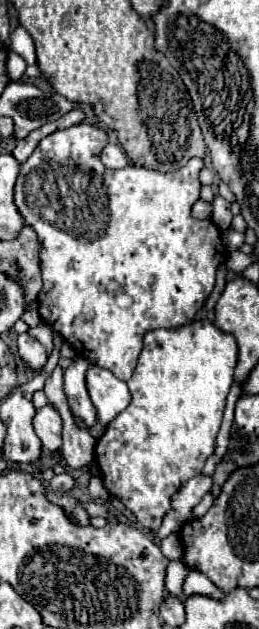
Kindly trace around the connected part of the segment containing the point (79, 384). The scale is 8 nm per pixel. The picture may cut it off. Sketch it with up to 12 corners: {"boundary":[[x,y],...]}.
{"boundary":[[77,357],[65,371],[65,395],[75,417],[97,423],[85,371],[91,363]]}

